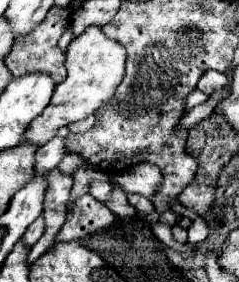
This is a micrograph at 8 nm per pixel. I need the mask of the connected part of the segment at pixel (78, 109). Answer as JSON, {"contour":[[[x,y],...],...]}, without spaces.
{"contour":[[[90,26],[84,34],[76,36],[66,50],[68,78],[56,86],[50,104],[30,124],[24,140],[32,142],[36,146],[42,146],[56,134],[58,128],[68,126],[78,120],[84,120],[90,112],[96,112],[104,102],[108,102],[114,96],[116,88],[120,86],[120,82],[126,74],[124,64],[126,64],[126,50],[122,50],[122,46],[118,42],[108,40],[100,32],[98,26]]]}

